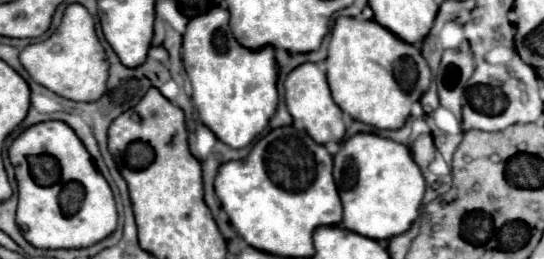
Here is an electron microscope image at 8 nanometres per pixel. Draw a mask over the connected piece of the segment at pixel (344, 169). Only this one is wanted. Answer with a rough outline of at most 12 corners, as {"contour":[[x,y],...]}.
{"contour":[[376,134],[334,156],[342,228],[390,240],[420,214],[424,176]]}

